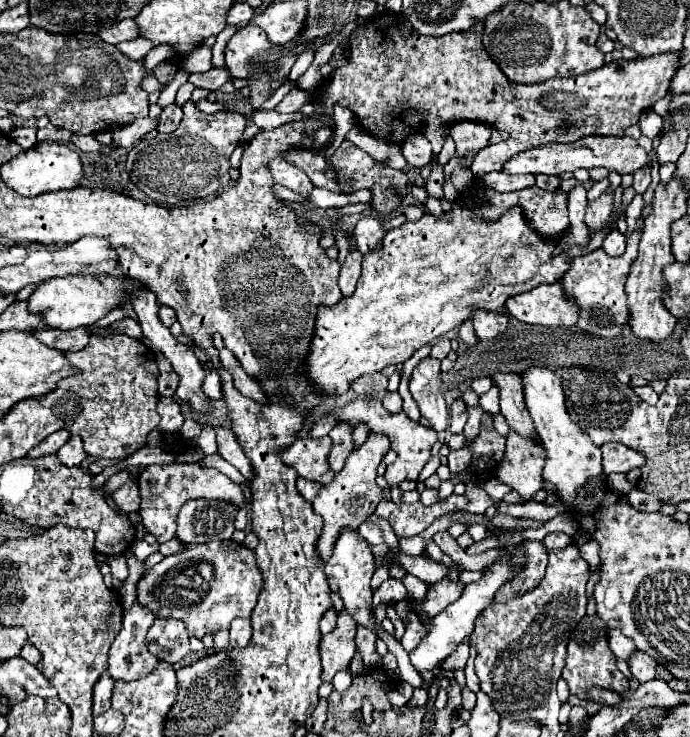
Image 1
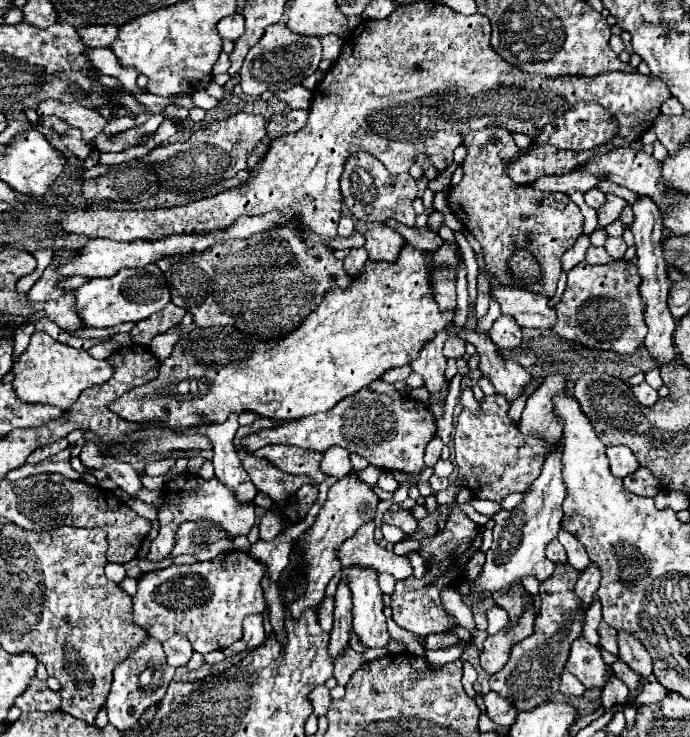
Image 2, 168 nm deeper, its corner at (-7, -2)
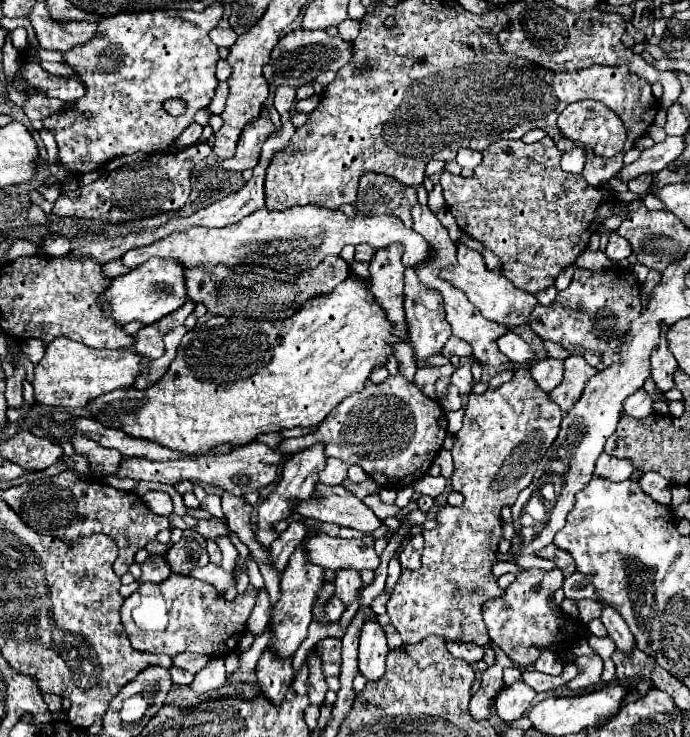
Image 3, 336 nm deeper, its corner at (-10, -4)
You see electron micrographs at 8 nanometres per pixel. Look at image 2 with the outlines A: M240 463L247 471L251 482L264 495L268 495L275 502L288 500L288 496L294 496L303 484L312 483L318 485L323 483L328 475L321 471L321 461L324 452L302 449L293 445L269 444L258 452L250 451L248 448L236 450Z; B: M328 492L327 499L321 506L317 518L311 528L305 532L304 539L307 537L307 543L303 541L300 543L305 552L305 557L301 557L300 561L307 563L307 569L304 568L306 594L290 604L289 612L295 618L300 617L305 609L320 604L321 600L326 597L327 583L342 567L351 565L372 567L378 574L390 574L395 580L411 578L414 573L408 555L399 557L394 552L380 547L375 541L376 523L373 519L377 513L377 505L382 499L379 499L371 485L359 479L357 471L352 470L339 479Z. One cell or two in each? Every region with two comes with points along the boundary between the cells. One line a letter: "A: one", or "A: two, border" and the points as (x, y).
A: two, border (256, 454), (267, 458), (284, 472), (306, 475), (317, 484)
B: two, border (373, 521), (370, 520), (363, 524), (338, 549), (337, 556), (342, 566)

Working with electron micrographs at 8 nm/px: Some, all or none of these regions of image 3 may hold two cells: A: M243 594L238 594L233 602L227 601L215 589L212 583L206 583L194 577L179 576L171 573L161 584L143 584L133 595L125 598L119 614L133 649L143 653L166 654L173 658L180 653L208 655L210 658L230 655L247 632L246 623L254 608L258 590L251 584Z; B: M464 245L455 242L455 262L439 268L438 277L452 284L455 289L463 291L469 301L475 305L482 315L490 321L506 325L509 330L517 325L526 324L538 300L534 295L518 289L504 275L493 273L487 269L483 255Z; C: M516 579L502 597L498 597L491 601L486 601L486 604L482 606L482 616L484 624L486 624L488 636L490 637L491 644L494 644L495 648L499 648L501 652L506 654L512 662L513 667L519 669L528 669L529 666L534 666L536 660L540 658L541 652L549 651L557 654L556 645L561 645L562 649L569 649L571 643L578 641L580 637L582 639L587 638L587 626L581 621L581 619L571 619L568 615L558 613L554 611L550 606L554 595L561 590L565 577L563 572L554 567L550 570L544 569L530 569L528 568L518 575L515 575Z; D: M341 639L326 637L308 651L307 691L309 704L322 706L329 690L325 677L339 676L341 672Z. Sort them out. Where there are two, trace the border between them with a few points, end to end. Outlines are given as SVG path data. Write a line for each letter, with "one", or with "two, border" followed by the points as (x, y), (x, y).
A: one
B: one
C: one
D: two, border (316, 647), (321, 662), (325, 676)

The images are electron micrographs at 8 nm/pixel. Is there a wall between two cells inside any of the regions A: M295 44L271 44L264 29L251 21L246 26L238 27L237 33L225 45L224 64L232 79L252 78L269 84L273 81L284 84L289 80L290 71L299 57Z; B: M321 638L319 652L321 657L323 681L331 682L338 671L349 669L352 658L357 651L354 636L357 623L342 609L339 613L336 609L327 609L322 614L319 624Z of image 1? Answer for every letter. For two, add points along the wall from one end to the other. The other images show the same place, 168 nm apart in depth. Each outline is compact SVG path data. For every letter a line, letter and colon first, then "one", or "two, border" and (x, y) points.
A: one
B: two, border (337, 613), (336, 622), (332, 630), (321, 634)

